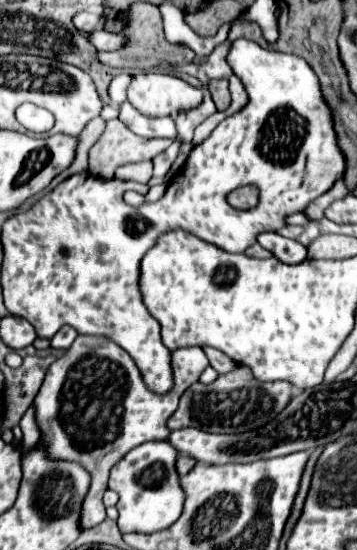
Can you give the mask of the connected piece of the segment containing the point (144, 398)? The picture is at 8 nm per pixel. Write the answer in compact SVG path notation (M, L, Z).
M78 335L72 347L48 367L48 375L34 399L34 413L36 413L36 425L40 429L40 443L44 445L46 453L50 459L68 459L74 463L80 463L90 475L92 483L88 489L88 495L84 497L82 509L80 509L80 529L90 529L96 527L106 519L106 511L102 505L102 493L106 491L106 481L110 467L132 447L146 443L146 441L164 441L168 437L168 427L166 421L176 411L180 395L196 383L200 373L208 367L208 357L200 347L184 347L176 349L170 353L172 355L172 367L174 367L174 377L176 385L172 391L158 395L150 391L142 379L140 369L136 367L134 359L118 347L114 341L106 337L92 337L92 335Z

